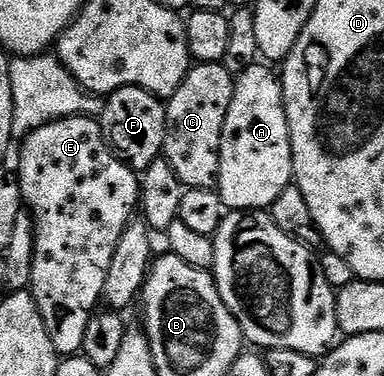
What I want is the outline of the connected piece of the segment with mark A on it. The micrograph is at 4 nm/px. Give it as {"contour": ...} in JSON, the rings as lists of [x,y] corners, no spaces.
{"contour":[[[253,65],[239,72],[230,113],[222,129],[218,190],[228,211],[263,211],[293,182],[290,129],[281,80],[268,67]]]}

